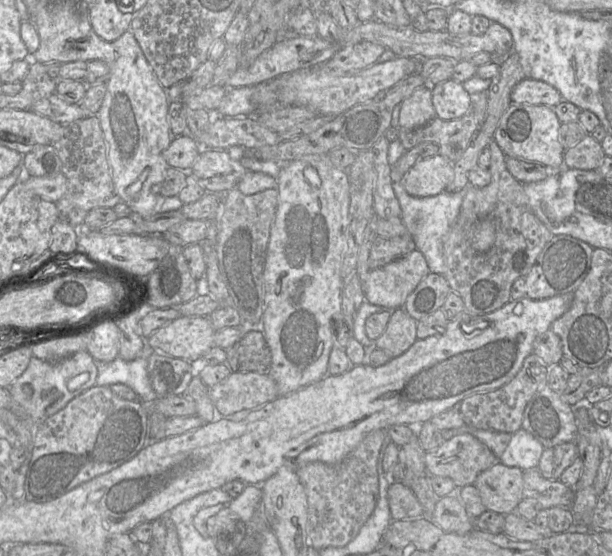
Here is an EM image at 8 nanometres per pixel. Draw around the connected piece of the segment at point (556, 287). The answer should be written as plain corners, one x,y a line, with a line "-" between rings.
554,235
537,256
525,276
526,297
532,300
547,299
573,293
585,279
591,264
594,248
570,235

